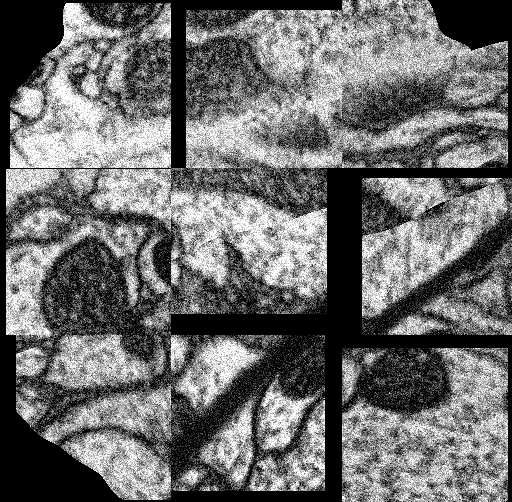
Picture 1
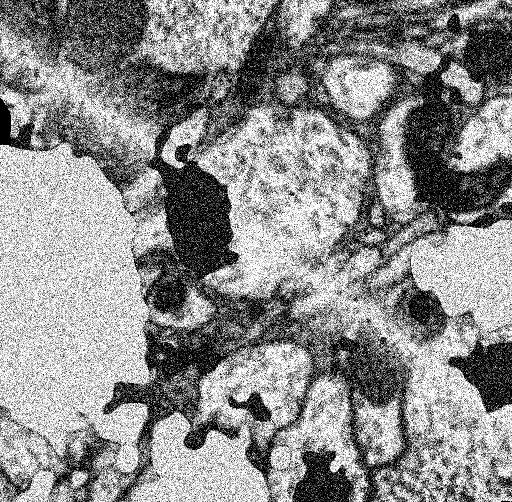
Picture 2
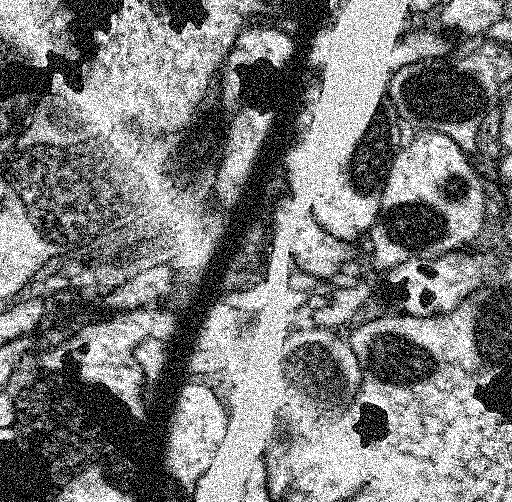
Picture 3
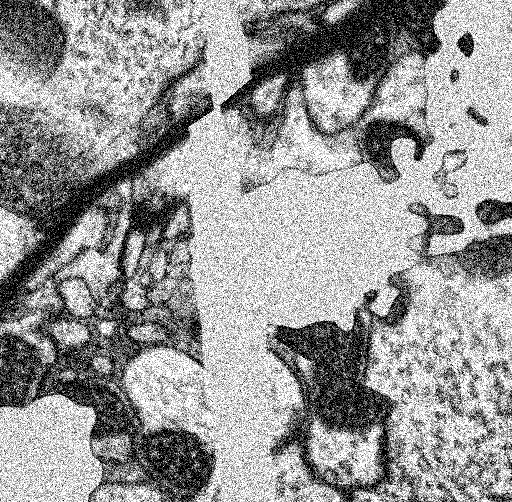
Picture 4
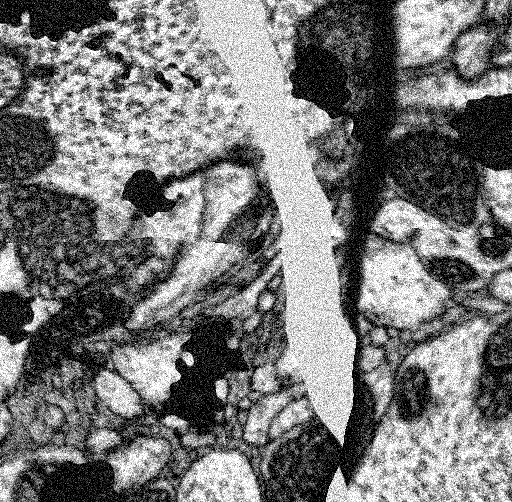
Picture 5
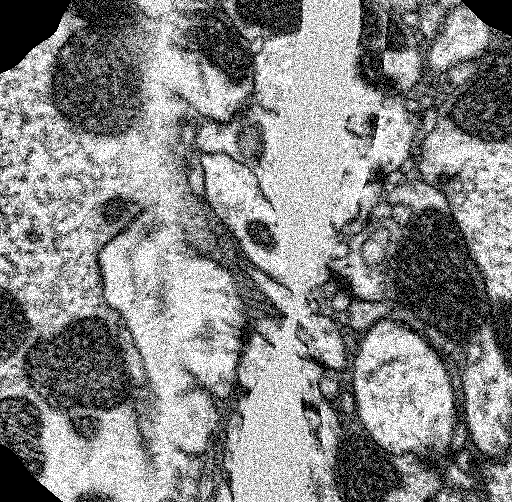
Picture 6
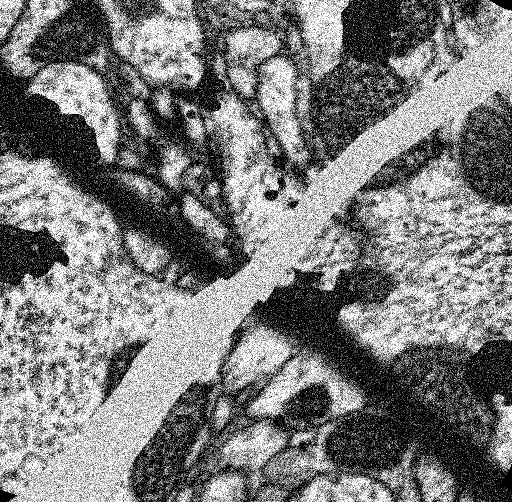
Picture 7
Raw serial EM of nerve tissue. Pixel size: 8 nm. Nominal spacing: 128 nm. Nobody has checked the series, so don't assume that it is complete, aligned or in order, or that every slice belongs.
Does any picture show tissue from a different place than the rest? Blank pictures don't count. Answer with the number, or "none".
none

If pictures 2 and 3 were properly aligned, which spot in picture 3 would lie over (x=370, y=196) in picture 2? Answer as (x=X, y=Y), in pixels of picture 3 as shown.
(x=305, y=230)

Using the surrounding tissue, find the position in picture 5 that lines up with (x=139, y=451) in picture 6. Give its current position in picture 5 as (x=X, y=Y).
(x=39, y=337)

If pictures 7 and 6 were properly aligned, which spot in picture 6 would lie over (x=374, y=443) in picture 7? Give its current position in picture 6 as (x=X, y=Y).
(x=276, y=0)

